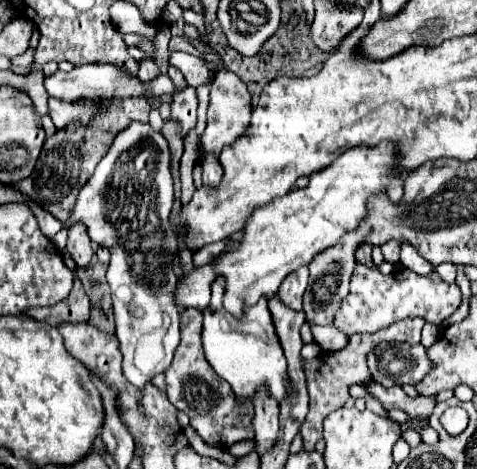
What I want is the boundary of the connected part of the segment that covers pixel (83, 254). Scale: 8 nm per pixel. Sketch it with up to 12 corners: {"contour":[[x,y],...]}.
{"contour":[[83,223],[69,227],[67,251],[77,267],[87,267],[93,249]]}

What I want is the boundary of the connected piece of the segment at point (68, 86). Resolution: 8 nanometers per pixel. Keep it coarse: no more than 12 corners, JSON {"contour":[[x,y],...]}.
{"contour":[[77,65],[45,77],[61,101],[173,95],[159,73],[141,81],[119,65]]}

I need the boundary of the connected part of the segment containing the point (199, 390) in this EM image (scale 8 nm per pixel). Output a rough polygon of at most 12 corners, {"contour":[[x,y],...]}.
{"contour":[[181,313],[167,397],[211,447],[253,439],[201,347],[203,313]]}

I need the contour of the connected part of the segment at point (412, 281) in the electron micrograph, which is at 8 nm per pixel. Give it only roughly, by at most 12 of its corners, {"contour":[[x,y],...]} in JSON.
{"contour":[[355,265],[335,327],[375,333],[405,317],[443,325],[461,305],[433,271]]}

